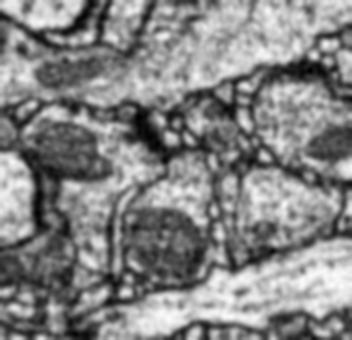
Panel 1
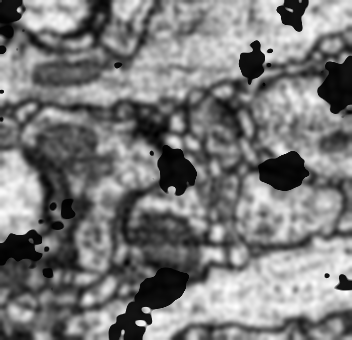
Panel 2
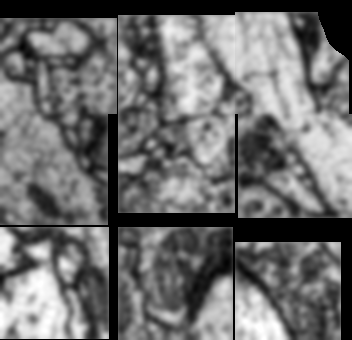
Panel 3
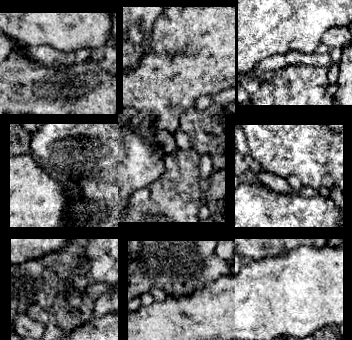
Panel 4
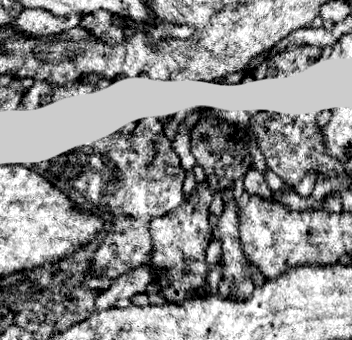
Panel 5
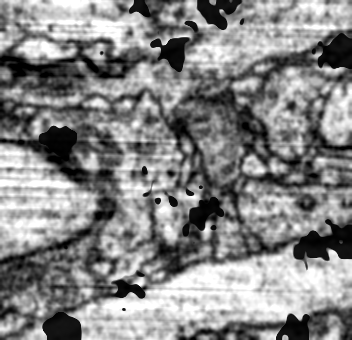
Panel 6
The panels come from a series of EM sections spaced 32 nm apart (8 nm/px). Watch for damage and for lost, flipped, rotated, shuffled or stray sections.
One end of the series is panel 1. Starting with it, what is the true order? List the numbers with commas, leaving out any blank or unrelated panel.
1, 2, 4, 3, 5, 6

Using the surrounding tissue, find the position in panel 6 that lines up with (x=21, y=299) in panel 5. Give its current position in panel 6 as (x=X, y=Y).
(x=19, y=281)

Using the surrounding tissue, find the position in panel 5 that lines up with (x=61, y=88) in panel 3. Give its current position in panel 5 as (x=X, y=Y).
(x=298, y=60)

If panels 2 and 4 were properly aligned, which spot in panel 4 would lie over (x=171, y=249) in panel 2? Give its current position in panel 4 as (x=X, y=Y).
(x=181, y=262)

